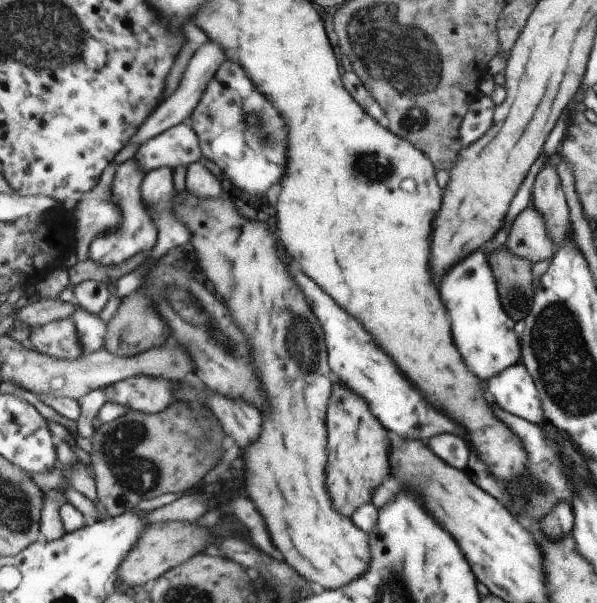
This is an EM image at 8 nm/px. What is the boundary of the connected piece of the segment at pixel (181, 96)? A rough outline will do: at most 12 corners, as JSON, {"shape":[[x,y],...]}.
{"shape":[[200,46],[180,88],[142,124],[134,144],[188,120],[226,54]]}

